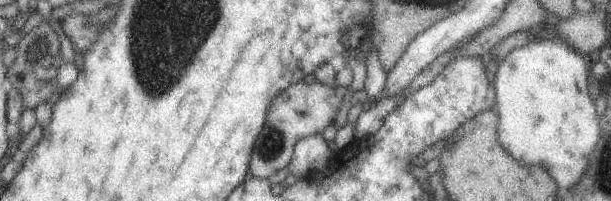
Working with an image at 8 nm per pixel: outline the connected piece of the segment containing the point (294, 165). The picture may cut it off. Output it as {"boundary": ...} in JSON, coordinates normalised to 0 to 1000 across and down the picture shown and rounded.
{"boundary":[[[525,662],[493,682],[478,736],[478,781],[470,821],[473,866],[483,866],[489,891],[516,846],[529,846],[542,771]]]}

